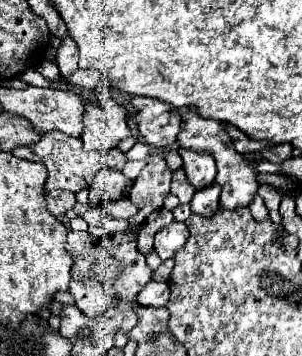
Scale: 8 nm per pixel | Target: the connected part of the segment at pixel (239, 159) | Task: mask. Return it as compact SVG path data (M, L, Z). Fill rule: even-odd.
M180 107L176 109L176 113L182 117L180 123L180 133L178 133L178 145L184 149L192 149L192 151L208 151L218 167L218 175L216 175L216 183L222 187L222 195L220 195L220 207L228 209L228 211L236 211L240 207L248 207L258 191L258 183L256 183L256 173L254 169L248 165L248 161L234 151L234 145L230 143L230 137L222 131L222 123L214 121L214 119L204 119L198 115L198 111L194 107Z

